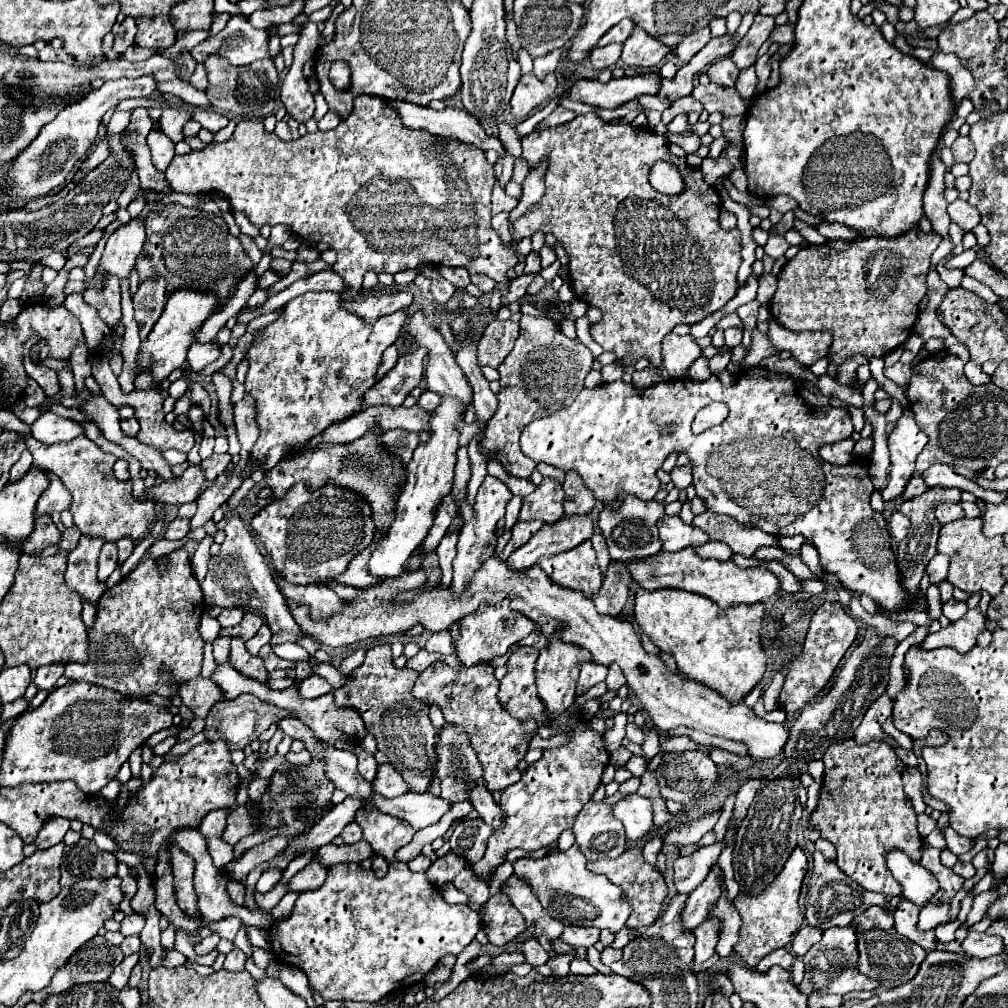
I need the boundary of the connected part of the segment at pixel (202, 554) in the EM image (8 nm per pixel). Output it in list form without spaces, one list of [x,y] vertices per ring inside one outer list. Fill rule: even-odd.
[[[207,535],[198,545],[193,557],[191,558],[191,568],[196,580],[201,583],[207,574],[207,562],[211,557],[210,546],[213,538]]]

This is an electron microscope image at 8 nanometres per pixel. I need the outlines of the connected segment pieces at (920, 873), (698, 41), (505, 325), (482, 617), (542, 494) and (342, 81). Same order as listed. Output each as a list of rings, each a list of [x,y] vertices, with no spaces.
[[[889,850],[885,852],[887,868],[891,870],[893,878],[903,888],[903,898],[909,898],[913,904],[923,906],[933,898],[933,894],[939,890],[939,884],[931,872],[927,872],[923,866],[913,862],[903,850]]]
[[[705,26],[705,28],[701,28],[701,30],[693,32],[693,34],[691,34],[689,38],[685,38],[683,42],[679,42],[679,46],[675,46],[675,52],[677,52],[679,60],[689,62],[709,40],[711,40],[711,30],[709,30],[709,26]]]
[[[493,320],[479,340],[479,352],[477,352],[479,366],[497,368],[513,350],[517,334],[519,334],[519,322]]]
[[[505,599],[497,604],[481,604],[475,612],[461,618],[461,640],[457,642],[457,658],[465,666],[475,666],[489,662],[495,656],[503,656],[513,644],[527,638],[529,634],[539,634],[539,626],[523,616],[521,612],[515,612],[510,608],[510,600]]]
[[[543,478],[537,490],[523,498],[519,520],[557,522],[563,514],[563,486],[551,478]]]
[[[335,62],[331,66],[331,82],[337,86],[337,88],[345,88],[349,86],[349,68],[345,66],[345,62]]]

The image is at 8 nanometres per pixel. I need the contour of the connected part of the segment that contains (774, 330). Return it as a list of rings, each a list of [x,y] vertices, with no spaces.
[[[775,320],[769,322],[767,336],[779,350],[789,350],[803,366],[811,366],[823,358],[829,350],[829,334],[825,332],[791,332],[779,326]]]

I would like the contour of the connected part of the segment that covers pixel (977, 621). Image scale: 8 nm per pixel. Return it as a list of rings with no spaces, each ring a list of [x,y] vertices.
[[[973,608],[961,620],[951,622],[947,628],[941,628],[935,634],[929,634],[921,646],[925,650],[949,646],[965,654],[977,644],[977,636],[985,630],[985,622],[987,622],[987,616],[981,614],[979,608]]]

